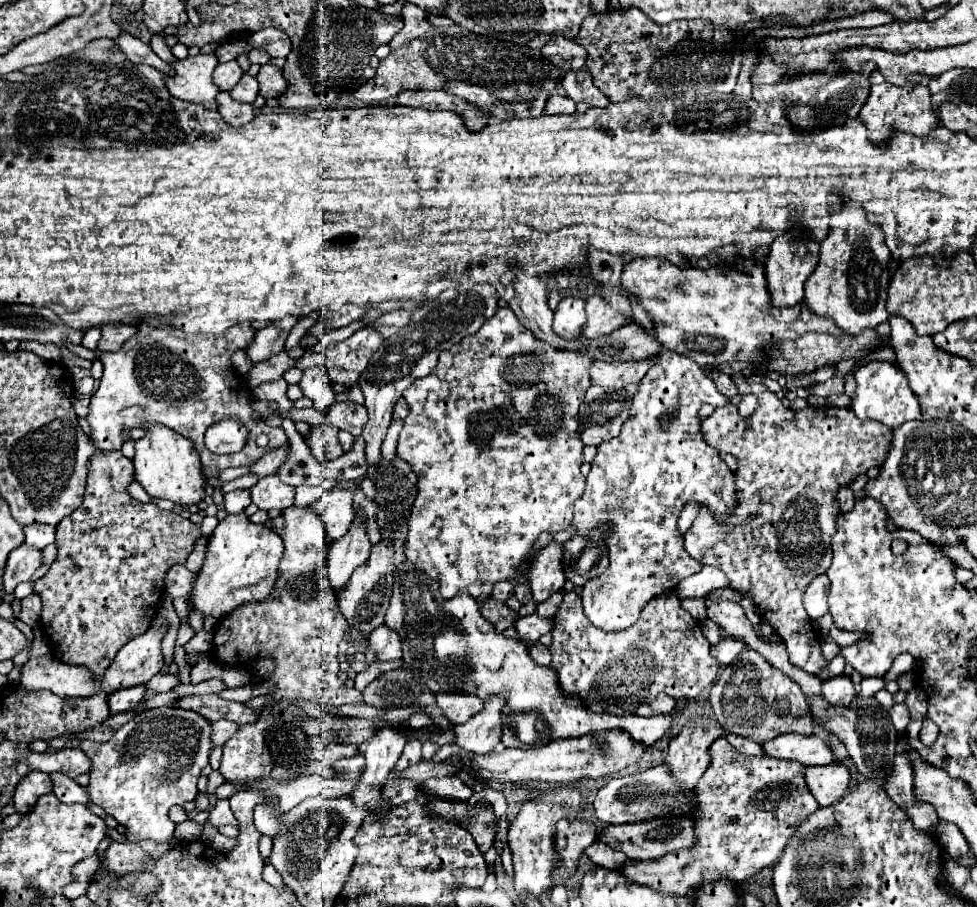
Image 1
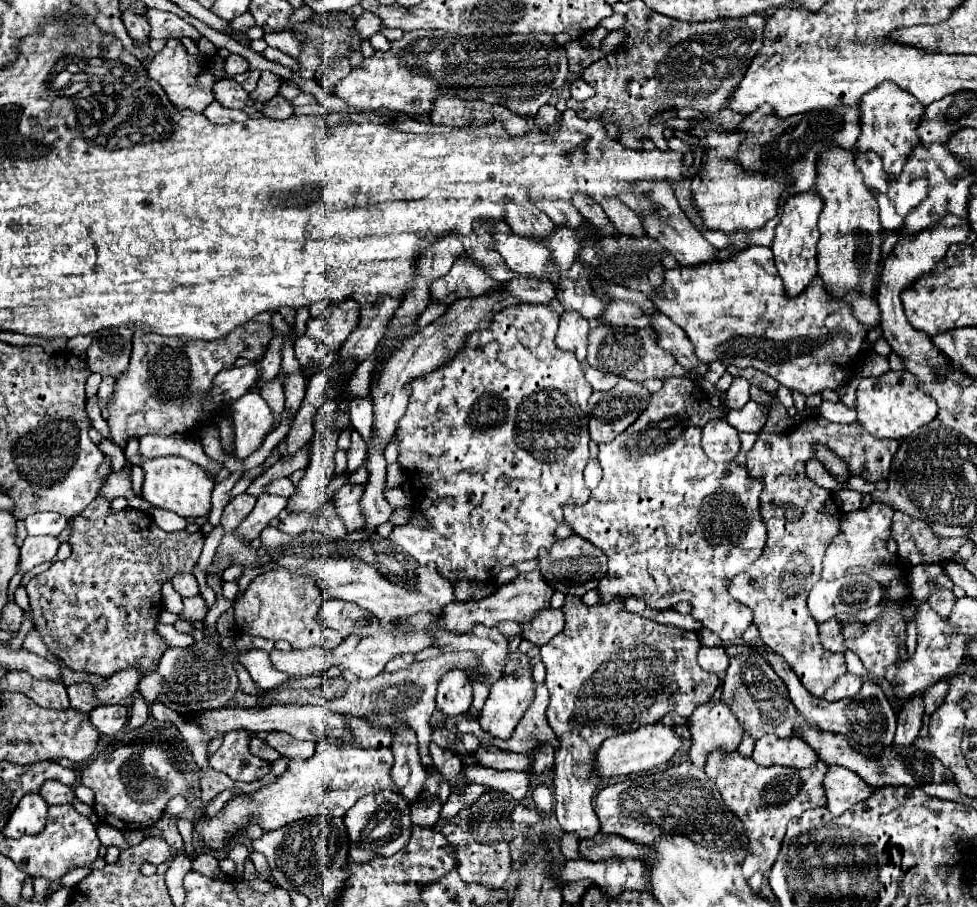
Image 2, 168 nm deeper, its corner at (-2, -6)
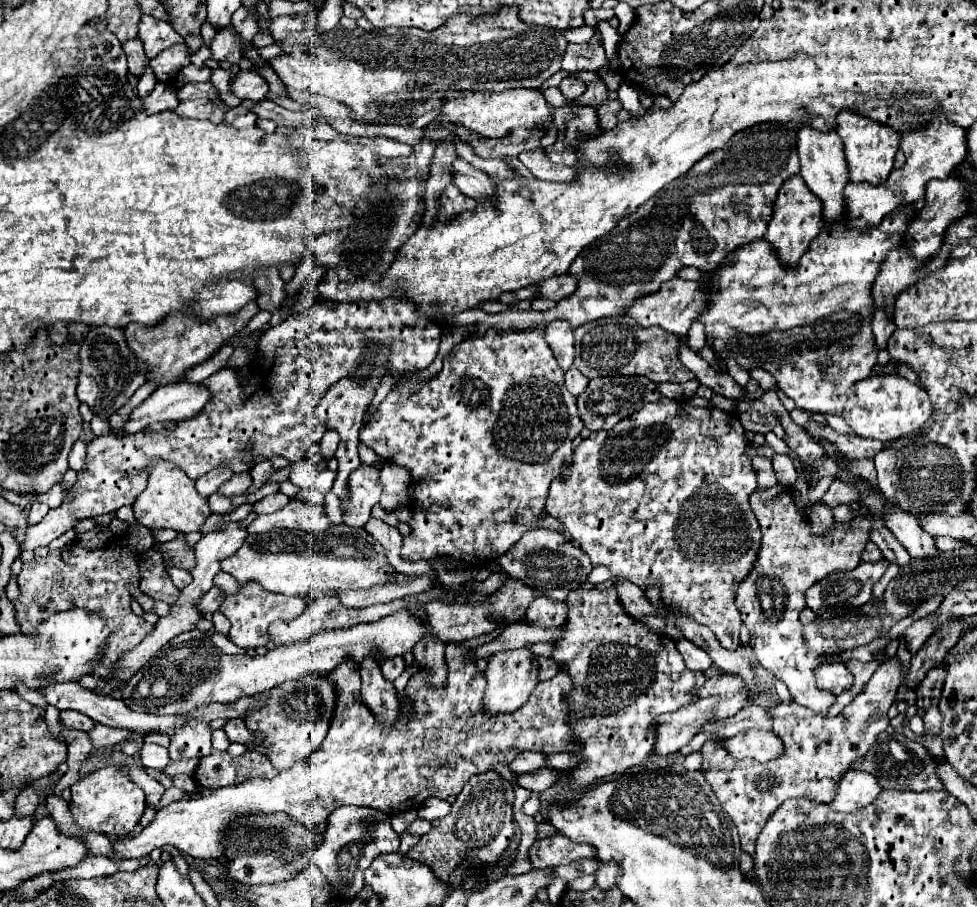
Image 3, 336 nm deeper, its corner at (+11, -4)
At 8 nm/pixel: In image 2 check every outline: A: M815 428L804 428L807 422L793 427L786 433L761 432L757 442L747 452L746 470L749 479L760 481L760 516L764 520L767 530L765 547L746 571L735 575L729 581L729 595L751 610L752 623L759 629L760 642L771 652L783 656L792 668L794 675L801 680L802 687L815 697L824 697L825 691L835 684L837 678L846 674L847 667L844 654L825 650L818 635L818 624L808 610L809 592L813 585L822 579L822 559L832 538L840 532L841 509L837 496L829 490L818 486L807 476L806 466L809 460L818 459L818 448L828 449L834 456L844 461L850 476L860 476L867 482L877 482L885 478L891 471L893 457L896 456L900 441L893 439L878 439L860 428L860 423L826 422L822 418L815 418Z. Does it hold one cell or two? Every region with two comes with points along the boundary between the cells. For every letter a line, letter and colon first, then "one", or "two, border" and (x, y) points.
A: one

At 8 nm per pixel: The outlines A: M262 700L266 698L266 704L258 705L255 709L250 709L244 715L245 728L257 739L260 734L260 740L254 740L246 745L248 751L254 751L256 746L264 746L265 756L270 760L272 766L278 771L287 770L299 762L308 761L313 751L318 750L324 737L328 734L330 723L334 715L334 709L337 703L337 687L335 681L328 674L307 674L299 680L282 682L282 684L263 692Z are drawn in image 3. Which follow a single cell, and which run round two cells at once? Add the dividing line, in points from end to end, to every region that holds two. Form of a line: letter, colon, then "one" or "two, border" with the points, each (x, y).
A: one

